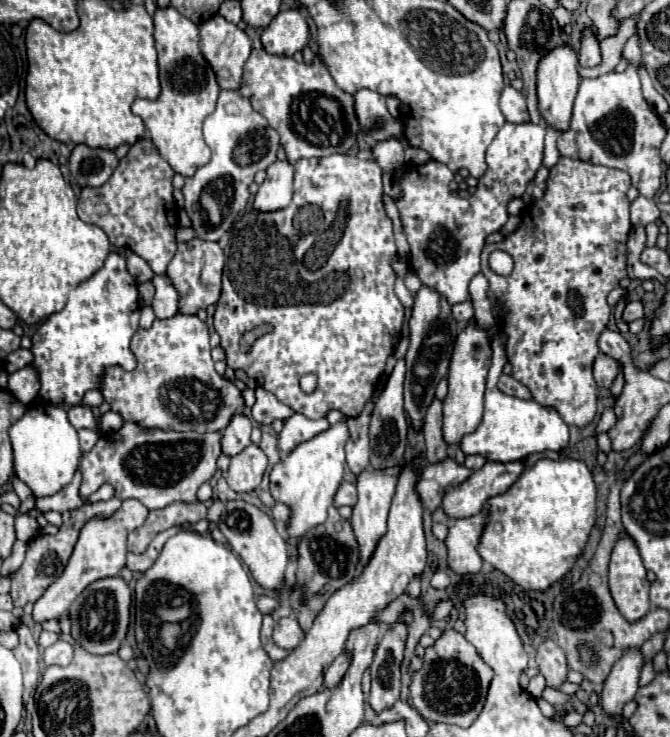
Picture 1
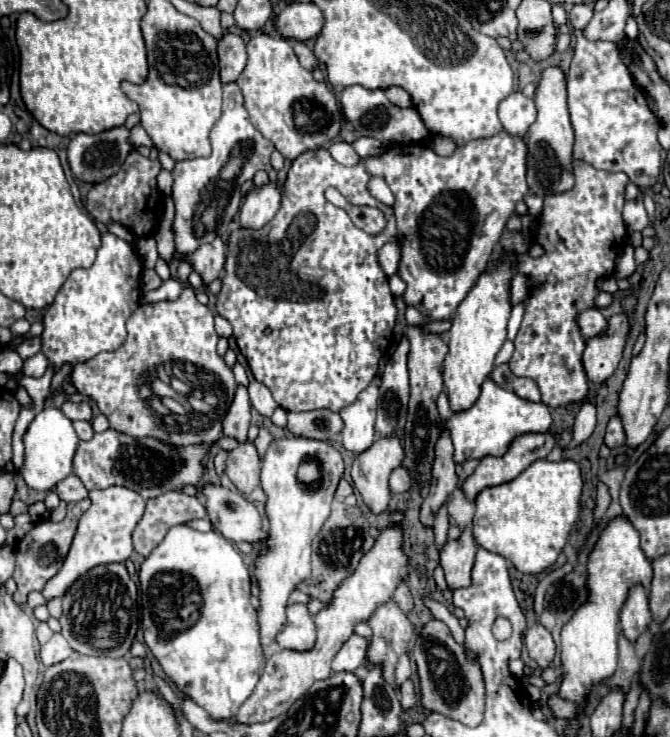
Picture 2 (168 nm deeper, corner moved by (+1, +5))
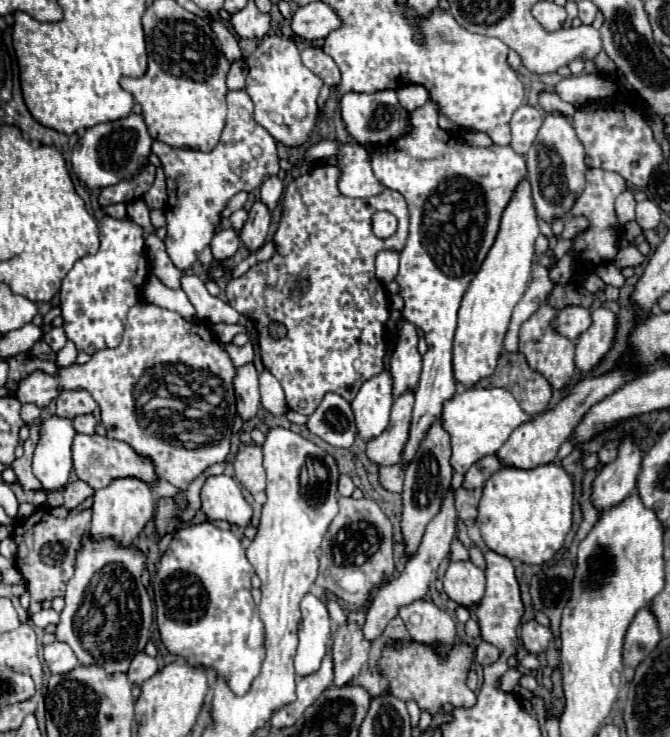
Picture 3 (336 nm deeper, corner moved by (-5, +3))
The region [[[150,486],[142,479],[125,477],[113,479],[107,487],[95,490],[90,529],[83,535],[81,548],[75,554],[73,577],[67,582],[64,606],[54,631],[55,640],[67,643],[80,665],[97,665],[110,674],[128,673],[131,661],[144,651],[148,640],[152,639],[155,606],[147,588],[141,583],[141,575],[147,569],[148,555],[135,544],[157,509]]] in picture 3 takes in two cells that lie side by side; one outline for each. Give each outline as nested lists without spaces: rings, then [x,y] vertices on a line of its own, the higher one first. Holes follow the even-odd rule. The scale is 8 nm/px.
[[[137,478],[113,479],[107,487],[96,489],[93,497],[92,521],[89,534],[100,540],[103,538],[117,538],[125,545],[135,544],[140,539],[140,533],[145,524],[155,516],[156,499],[150,490],[150,484]]]
[[[88,532],[83,535],[81,548],[75,554],[73,577],[67,582],[64,606],[54,631],[55,640],[67,643],[80,665],[97,665],[110,674],[126,674],[131,661],[144,651],[148,640],[152,639],[155,606],[147,588],[141,583],[141,575],[148,565],[147,556],[137,544],[125,545],[113,537],[97,540]]]

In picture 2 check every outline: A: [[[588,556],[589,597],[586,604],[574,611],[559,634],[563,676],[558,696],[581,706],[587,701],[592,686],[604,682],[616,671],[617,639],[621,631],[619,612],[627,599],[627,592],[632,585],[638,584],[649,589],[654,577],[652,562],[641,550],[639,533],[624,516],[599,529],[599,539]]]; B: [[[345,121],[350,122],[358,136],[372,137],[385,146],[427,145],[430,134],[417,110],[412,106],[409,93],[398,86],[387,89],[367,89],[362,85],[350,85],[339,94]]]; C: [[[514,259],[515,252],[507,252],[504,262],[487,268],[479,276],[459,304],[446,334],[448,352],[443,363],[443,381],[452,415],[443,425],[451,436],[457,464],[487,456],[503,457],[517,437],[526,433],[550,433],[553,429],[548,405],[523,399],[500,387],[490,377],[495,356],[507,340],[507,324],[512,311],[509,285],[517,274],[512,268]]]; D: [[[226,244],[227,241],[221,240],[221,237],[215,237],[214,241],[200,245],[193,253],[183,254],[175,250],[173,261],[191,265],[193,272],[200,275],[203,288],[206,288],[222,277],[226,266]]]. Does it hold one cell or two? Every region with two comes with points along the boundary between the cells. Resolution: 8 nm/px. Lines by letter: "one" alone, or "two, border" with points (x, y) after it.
A: one
B: two, border (384, 90), (385, 95), (400, 108), (411, 106)
C: two, border (489, 376), (481, 384), (478, 397), (469, 408), (452, 412)
D: one

